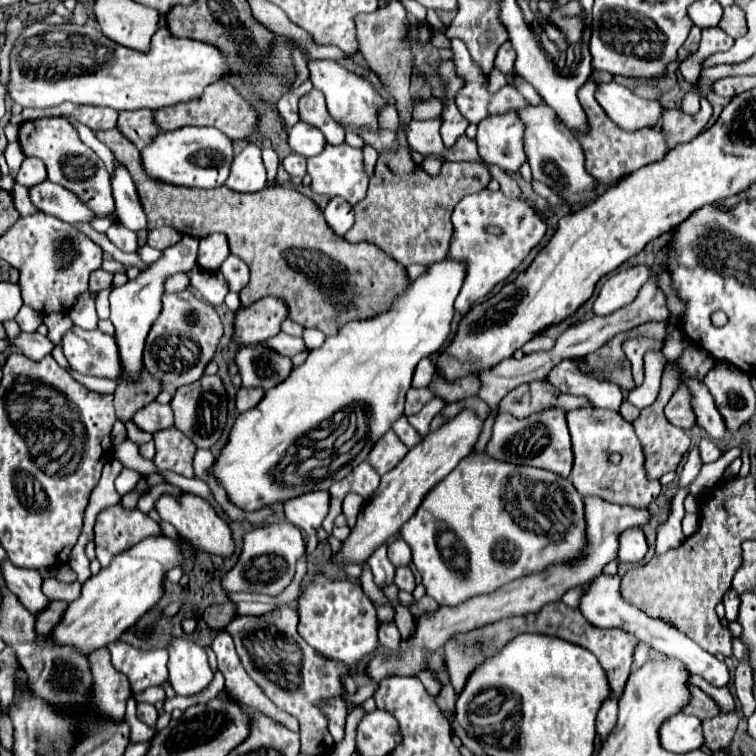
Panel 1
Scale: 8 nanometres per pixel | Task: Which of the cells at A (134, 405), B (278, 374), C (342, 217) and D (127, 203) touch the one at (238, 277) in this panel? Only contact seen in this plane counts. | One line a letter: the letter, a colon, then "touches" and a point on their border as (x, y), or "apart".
A: apart
B: apart
C: apart
D: apart

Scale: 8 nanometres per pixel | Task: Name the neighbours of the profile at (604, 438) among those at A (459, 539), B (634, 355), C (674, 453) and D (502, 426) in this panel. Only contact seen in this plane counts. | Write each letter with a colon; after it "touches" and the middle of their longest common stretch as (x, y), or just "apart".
A: touches (575, 488)
B: apart
C: touches (640, 443)
D: touches (571, 444)

